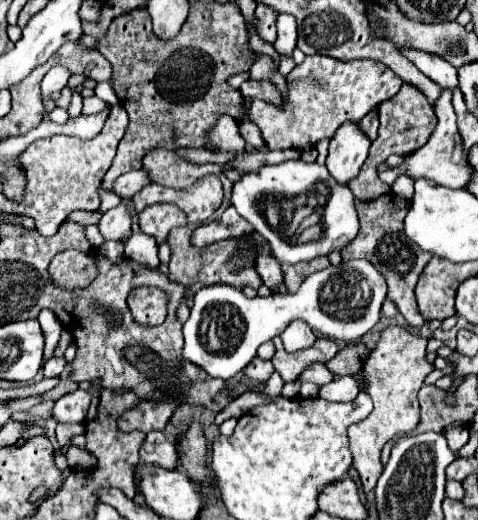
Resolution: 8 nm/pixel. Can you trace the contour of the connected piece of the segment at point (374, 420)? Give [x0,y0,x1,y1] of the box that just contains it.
[347,326,433,494]

